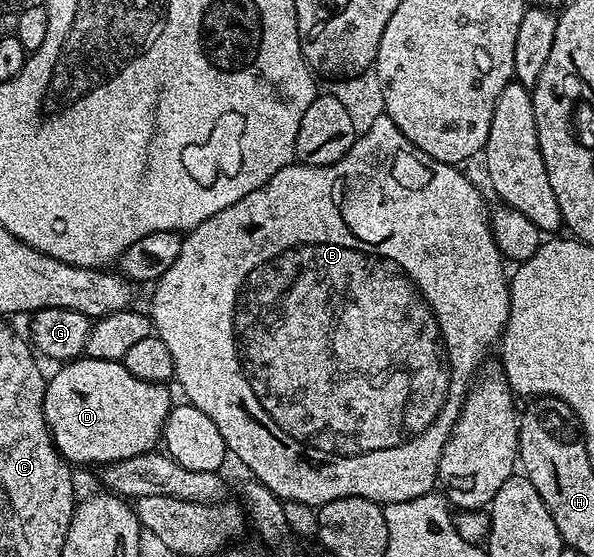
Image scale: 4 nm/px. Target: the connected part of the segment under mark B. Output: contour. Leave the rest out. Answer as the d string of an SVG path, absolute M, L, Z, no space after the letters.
M382 114L374 121L374 125L370 126L368 132L356 136L354 145L346 153L346 157L342 157L334 165L311 167L305 163L293 161L287 167L278 169L278 173L274 173L274 177L270 177L270 181L266 181L258 189L254 189L254 193L246 193L246 197L242 197L242 201L234 201L234 205L230 205L230 209L222 209L222 213L214 213L214 217L202 221L202 225L198 225L183 236L184 244L182 253L178 255L178 261L174 261L174 265L170 265L170 269L166 269L163 277L155 280L154 286L151 288L151 290L153 289L152 308L150 308L152 325L155 334L159 335L162 341L166 341L166 349L170 349L170 357L174 357L175 382L180 382L181 389L188 394L185 395L187 402L202 409L202 413L206 413L206 417L210 417L210 421L214 421L214 425L218 425L218 433L222 433L229 452L240 458L241 465L249 471L247 474L251 478L257 479L262 485L266 485L266 489L270 489L279 499L319 505L334 501L338 497L357 495L366 497L375 503L387 505L406 501L413 495L425 494L424 486L428 483L428 475L432 475L438 469L442 449L458 421L460 410L464 408L464 399L468 395L470 384L477 372L481 370L481 368L479 369L480 362L483 361L488 347L495 348L501 342L504 329L508 326L508 314L510 313L510 275L507 270L504 272L506 260L500 254L496 244L496 233L490 218L490 207L484 204L483 193L460 171L463 170L459 166L434 161L434 157L422 153L422 149L415 147L400 132L398 125L394 125L394 121L389 115Z

